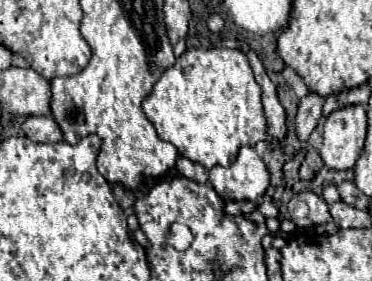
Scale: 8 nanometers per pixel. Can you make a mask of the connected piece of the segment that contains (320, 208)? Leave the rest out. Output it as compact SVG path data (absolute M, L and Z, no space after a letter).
M301 192L295 198L289 200L287 204L287 214L289 218L293 218L293 222L299 228L307 228L307 226L317 226L317 224L327 224L331 222L331 214L329 214L329 206L327 202L313 194L313 192Z

